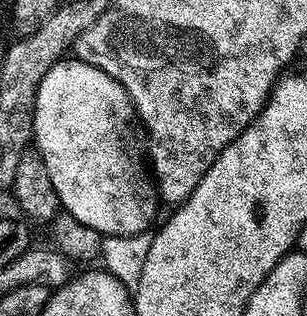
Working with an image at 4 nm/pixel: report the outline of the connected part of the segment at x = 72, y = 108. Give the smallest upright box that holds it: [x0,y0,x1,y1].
[33,58,160,237]

